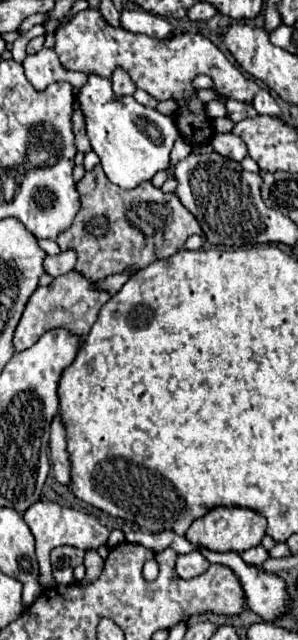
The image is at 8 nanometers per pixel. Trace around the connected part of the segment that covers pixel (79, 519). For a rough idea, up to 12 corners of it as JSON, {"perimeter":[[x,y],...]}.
{"perimeter":[[34,502],[24,520],[36,538],[38,584],[56,585],[56,546],[96,550],[110,530],[92,514]]}

